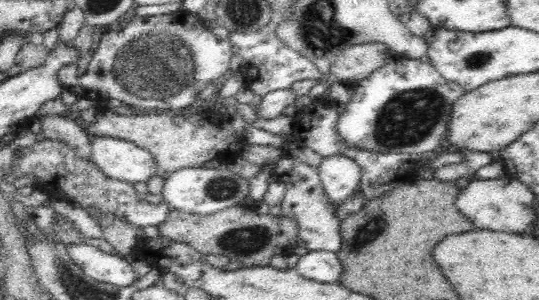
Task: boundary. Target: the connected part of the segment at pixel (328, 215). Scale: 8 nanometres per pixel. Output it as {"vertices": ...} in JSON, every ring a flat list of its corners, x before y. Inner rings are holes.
{"vertices":[[291,156,282,157,274,165,274,179,286,183,286,193,282,205,282,216,288,216,298,221,298,250,331,251,337,253,342,245,342,234,340,234,340,223,342,216,337,207,325,196,319,171,310,166,302,164]]}

